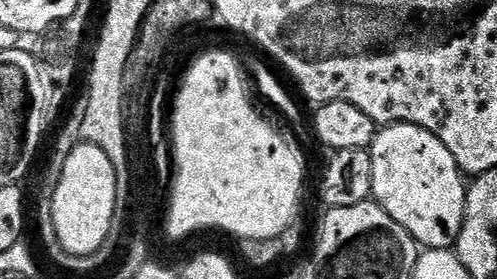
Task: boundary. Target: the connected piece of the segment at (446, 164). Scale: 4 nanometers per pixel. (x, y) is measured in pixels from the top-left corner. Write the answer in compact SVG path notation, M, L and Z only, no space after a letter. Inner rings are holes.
M407 122L383 126L369 148L372 198L414 237L419 247L448 250L457 243L466 211L467 183L452 152L424 128ZM462 181L464 181L462 183Z

